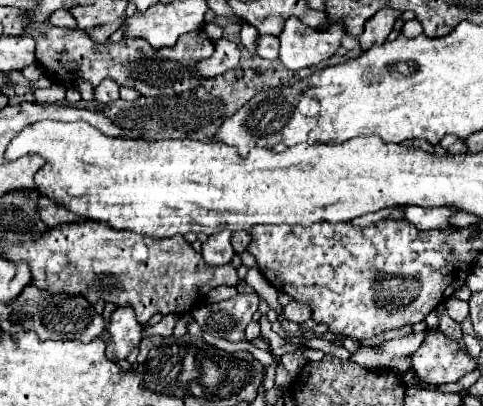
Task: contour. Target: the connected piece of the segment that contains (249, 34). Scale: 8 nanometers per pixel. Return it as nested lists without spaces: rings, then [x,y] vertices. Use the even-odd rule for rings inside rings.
[[[244,23],[244,47],[250,51],[250,53],[256,53],[256,37],[258,37],[258,31],[250,25]]]

